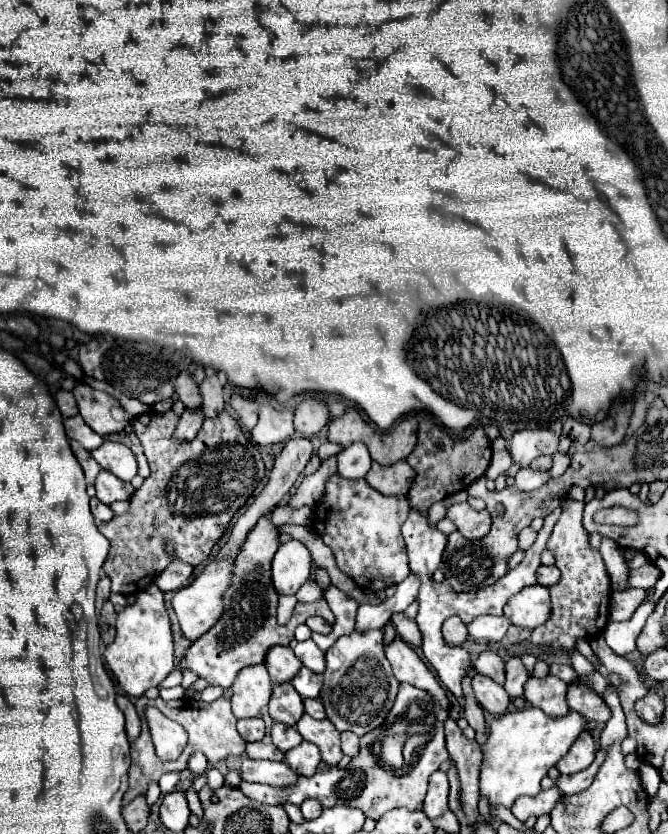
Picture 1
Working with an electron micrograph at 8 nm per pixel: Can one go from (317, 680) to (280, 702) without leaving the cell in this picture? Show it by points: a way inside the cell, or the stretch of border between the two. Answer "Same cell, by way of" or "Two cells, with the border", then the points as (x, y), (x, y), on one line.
Two cells, with the border (291, 682), (293, 684), (293, 687), (295, 687), (295, 689), (297, 690), (297, 693), (299, 693), (299, 695), (301, 695), (301, 697), (304, 699)

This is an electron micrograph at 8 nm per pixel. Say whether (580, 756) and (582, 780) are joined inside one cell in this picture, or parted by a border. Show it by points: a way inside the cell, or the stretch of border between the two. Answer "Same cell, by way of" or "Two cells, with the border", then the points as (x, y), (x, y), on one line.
Two cells, with the border (561, 774), (572, 775), (587, 769), (587, 767), (593, 764), (599, 749)

